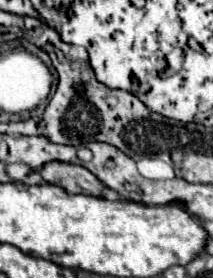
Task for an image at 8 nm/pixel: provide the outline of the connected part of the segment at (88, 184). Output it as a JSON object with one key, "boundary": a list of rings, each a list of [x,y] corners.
{"boundary":[[[48,161],[38,169],[38,173],[46,183],[58,185],[68,193],[84,193],[84,195],[100,197],[100,191],[102,191],[100,181],[96,181],[96,177],[82,165]]]}

